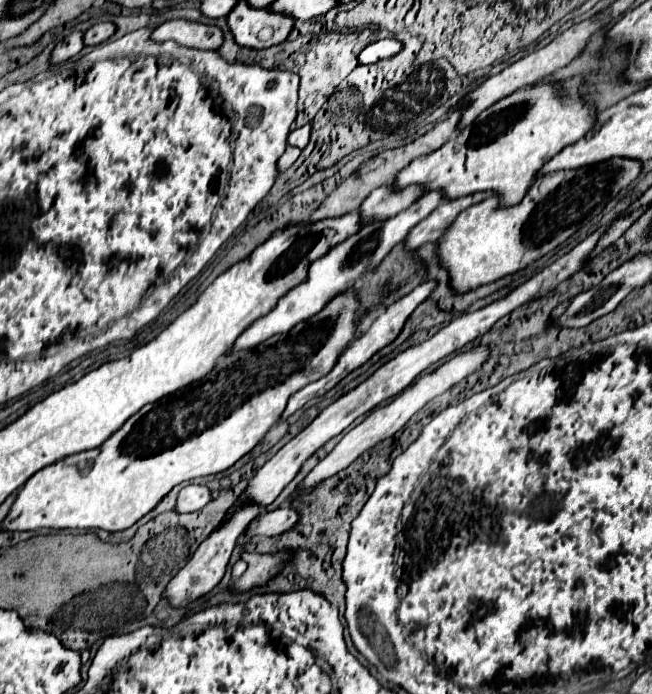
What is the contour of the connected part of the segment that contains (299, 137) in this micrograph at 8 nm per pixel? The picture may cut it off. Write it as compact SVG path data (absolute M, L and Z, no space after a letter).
M309 123L299 127L299 129L295 129L295 131L291 131L289 133L289 145L305 149L305 145L309 143L309 133L311 133L311 125Z

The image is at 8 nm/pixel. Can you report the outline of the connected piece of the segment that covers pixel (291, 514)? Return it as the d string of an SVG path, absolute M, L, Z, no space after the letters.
M287 505L287 507L279 507L275 511L263 513L257 519L253 519L247 533L249 535L273 537L273 535L281 535L281 533L289 531L291 527L297 525L297 521L299 521L299 513Z

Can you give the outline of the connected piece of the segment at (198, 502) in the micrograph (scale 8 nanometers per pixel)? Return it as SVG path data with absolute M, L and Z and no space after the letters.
M187 485L179 491L177 499L177 511L179 513L191 513L203 509L211 501L211 491L205 485Z

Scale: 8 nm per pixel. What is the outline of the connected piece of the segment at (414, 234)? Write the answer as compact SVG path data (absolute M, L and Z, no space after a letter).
M475 193L475 195L467 195L467 197L461 197L461 199L455 199L453 203L449 201L441 201L437 205L437 209L425 217L421 223L417 223L409 233L407 233L407 239L403 239L403 247L405 249L417 249L425 243L435 243L443 233L445 229L449 227L449 223L453 223L453 219L465 211L467 207L475 205L475 203L481 203L483 199L491 197L491 193Z

